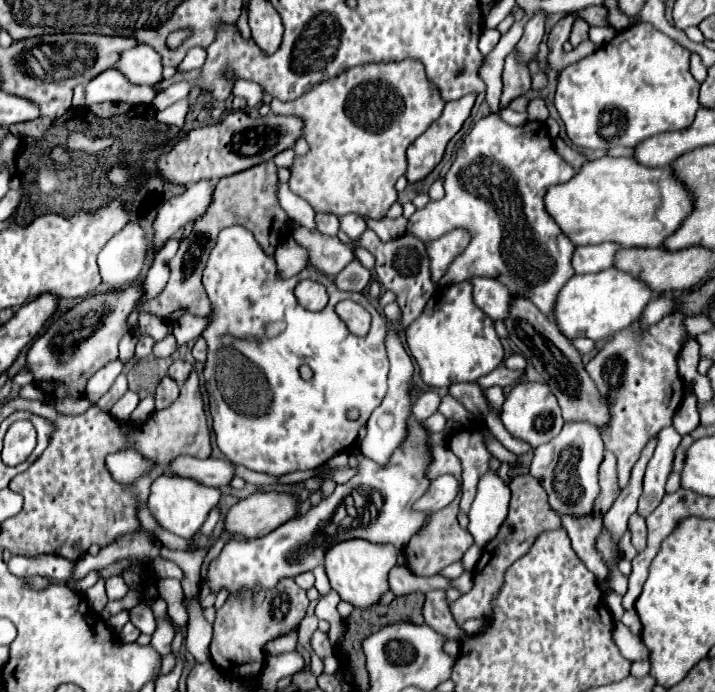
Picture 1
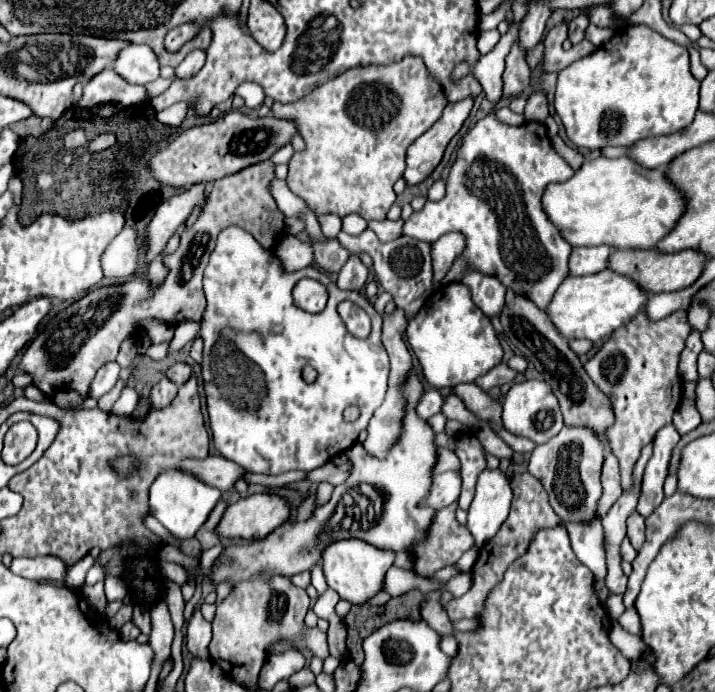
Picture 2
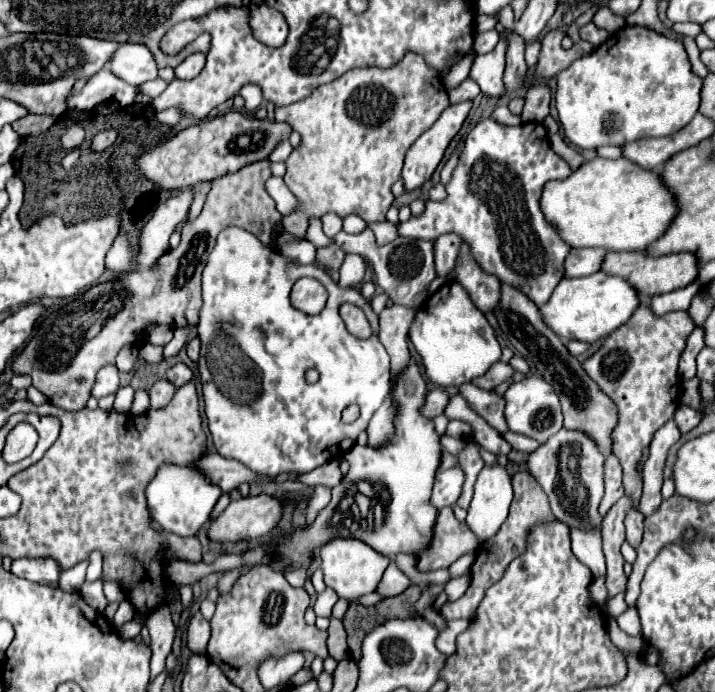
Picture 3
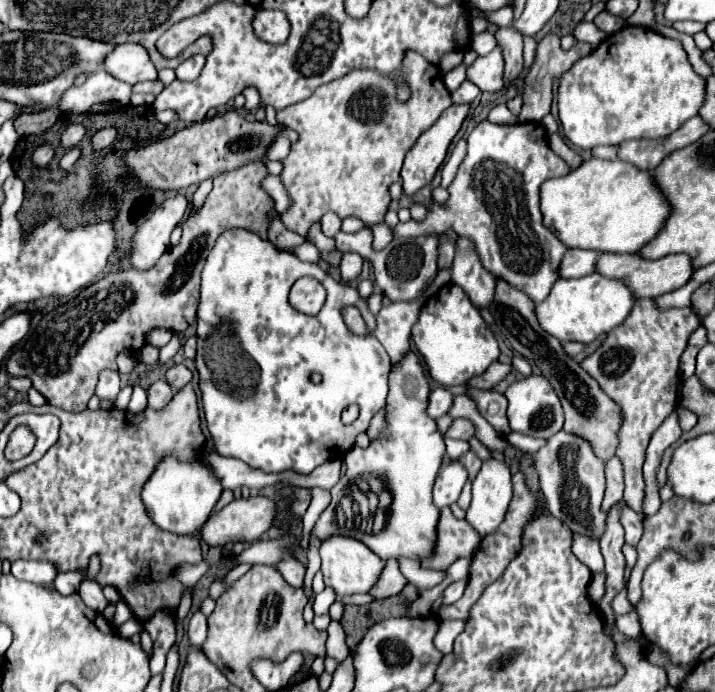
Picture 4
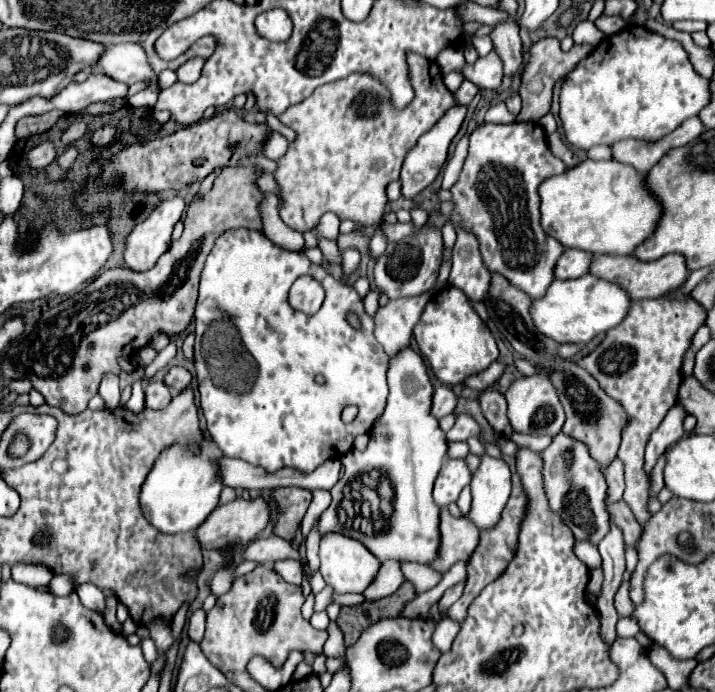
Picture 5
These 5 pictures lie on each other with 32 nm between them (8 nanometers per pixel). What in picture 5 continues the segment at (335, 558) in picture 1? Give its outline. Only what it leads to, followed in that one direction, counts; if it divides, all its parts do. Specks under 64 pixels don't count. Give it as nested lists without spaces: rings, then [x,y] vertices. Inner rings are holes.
[[[330,532],[328,536],[322,536],[318,556],[320,556],[320,574],[324,576],[326,584],[330,584],[334,588],[334,592],[338,592],[338,594],[364,592],[380,568],[380,560],[376,556],[372,556],[372,552],[368,548],[364,548],[364,544],[360,544],[354,538],[334,534],[334,532]]]

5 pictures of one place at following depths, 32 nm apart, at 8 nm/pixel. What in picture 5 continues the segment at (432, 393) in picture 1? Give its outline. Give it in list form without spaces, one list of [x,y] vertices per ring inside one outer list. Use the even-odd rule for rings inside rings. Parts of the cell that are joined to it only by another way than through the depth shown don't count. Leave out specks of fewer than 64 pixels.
[[[442,384],[436,388],[434,398],[432,398],[432,414],[436,418],[444,418],[444,416],[454,412],[456,404],[458,404],[458,396],[452,392],[452,388]]]

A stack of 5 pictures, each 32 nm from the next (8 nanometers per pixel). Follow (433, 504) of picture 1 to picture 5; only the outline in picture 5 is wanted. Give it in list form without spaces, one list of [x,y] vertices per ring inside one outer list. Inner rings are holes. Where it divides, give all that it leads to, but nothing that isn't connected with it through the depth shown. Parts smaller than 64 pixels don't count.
[[[446,458],[434,484],[434,502],[438,506],[456,502],[462,488],[468,486],[470,480],[472,480],[472,472],[466,464],[466,458]]]

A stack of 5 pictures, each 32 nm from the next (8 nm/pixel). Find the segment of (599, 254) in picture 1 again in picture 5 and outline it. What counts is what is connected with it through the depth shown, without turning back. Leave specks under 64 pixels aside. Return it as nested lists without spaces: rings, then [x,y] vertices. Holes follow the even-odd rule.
[[[564,250],[564,254],[560,256],[560,260],[556,262],[554,278],[556,278],[556,280],[580,278],[580,276],[588,274],[590,262],[592,262],[592,254],[590,254],[590,252],[582,252],[582,250]]]

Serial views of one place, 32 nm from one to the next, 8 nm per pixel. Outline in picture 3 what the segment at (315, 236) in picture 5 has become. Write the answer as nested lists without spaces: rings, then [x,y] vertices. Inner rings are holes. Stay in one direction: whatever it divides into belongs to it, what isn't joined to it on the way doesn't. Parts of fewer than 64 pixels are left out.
[[[324,214],[320,220],[322,220],[324,234],[326,234],[328,238],[334,238],[334,236],[342,230],[342,218],[336,216],[336,214]]]

